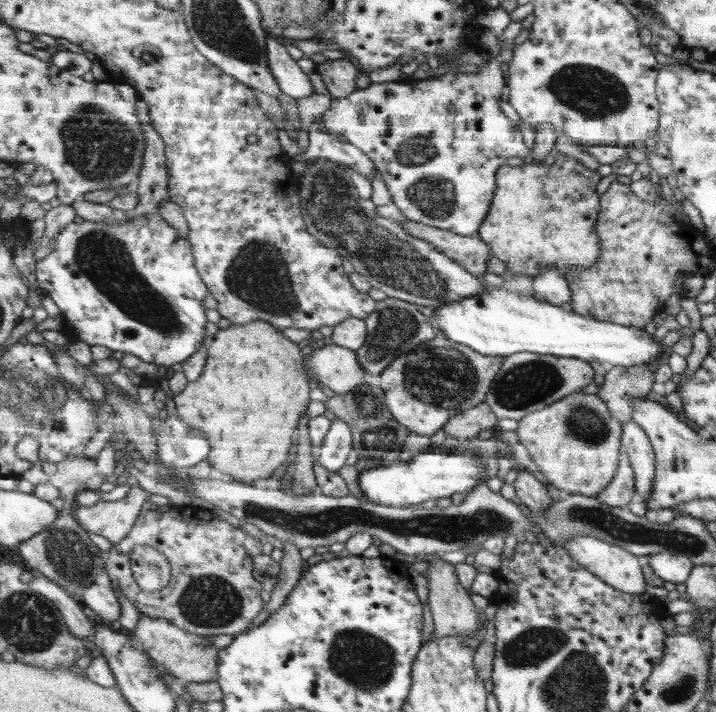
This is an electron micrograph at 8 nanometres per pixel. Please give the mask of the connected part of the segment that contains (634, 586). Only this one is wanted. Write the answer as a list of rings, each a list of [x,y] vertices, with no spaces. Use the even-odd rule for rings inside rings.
[[[575,536],[575,539],[567,540],[567,543],[563,544],[562,547],[567,550],[572,558],[578,561],[578,564],[594,573],[607,585],[611,585],[622,592],[644,594],[644,576],[642,576],[638,558],[634,553],[627,552],[626,549],[619,548],[618,545],[608,544],[607,541],[592,536]]]

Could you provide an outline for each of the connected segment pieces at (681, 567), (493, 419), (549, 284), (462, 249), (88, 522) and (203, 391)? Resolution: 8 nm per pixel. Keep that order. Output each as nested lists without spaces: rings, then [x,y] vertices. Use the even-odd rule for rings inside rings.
[[[671,551],[652,554],[646,558],[654,574],[671,583],[686,583],[696,566],[694,562],[679,553]]]
[[[484,402],[477,404],[474,408],[464,410],[460,415],[452,416],[444,427],[446,436],[456,439],[472,439],[478,437],[479,432],[488,428],[497,428],[498,417],[490,410]]]
[[[548,268],[540,272],[538,276],[534,276],[532,288],[536,291],[538,298],[548,300],[549,304],[558,305],[567,312],[573,312],[572,291],[565,275],[560,274],[556,268]]]
[[[416,221],[400,222],[404,228],[416,236],[436,246],[440,252],[459,262],[468,272],[482,279],[487,270],[490,246],[478,236],[462,236],[452,231],[434,228],[432,225]]]
[[[132,486],[123,500],[103,502],[77,510],[79,522],[89,531],[107,538],[112,544],[120,543],[131,533],[133,525],[143,512],[151,494],[140,486]]]
[[[254,319],[251,323],[231,324],[228,328],[219,329],[218,332],[210,340],[207,352],[207,361],[200,374],[194,382],[188,382],[186,388],[180,394],[174,395],[176,414],[186,421],[188,427],[200,429],[206,439],[210,441],[210,452],[206,454],[206,460],[211,464],[212,468],[217,468],[226,475],[233,476],[234,480],[253,484],[259,478],[269,478],[274,472],[279,471],[280,466],[284,464],[284,460],[288,458],[288,448],[292,446],[292,432],[294,428],[299,426],[299,420],[303,418],[304,408],[310,404],[310,382],[308,375],[304,372],[304,356],[298,348],[298,343],[291,341],[284,333],[275,325],[264,322],[260,319]]]

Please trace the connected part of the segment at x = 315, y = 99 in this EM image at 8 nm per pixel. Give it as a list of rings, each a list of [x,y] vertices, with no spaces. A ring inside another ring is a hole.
[[[315,93],[308,96],[308,98],[297,100],[301,129],[298,131],[296,141],[301,149],[306,150],[309,145],[308,130],[312,123],[319,120],[324,112],[330,110],[332,101],[328,96]]]

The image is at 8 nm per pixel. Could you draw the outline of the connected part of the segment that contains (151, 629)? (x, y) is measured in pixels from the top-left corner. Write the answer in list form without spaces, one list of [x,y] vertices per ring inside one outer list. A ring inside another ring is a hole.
[[[140,613],[140,619],[134,630],[129,632],[134,641],[149,657],[170,672],[176,679],[184,683],[210,682],[219,679],[219,654],[221,652],[213,645],[212,637],[198,636],[179,625],[172,624],[165,618],[156,618]]]

